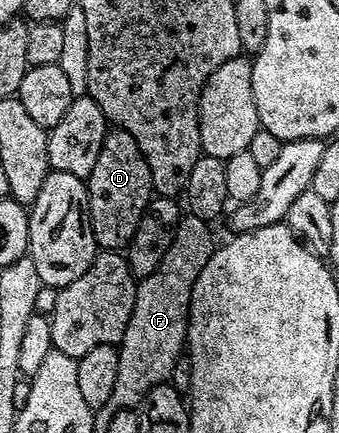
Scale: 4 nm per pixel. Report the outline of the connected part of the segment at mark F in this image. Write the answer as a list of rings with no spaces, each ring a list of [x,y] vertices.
[[[190,214],[182,217],[166,256],[155,272],[140,281],[131,322],[127,324],[117,352],[121,378],[158,378],[164,383],[182,357],[187,346],[190,294],[199,272],[215,249],[208,226],[199,217]]]

